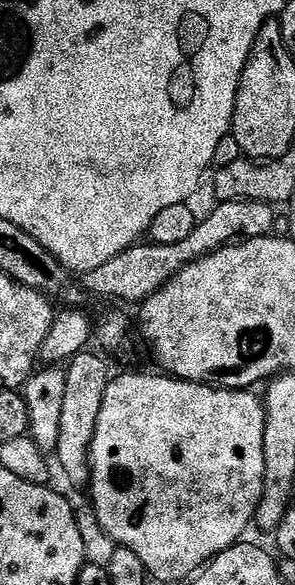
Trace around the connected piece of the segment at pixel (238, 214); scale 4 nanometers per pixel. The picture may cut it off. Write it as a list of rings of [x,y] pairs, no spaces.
[[[218,202],[211,216],[198,222],[191,236],[179,240],[179,244],[159,244],[149,240],[127,248],[115,256],[115,260],[107,260],[100,268],[83,275],[85,286],[93,294],[101,298],[114,298],[117,302],[146,302],[155,292],[162,290],[184,266],[207,256],[211,252],[221,250],[244,242],[246,238],[267,238],[274,233],[273,225],[277,218],[273,215],[274,207],[268,202]]]

